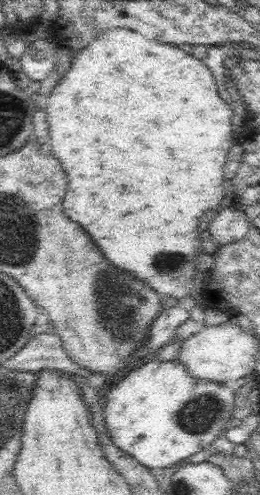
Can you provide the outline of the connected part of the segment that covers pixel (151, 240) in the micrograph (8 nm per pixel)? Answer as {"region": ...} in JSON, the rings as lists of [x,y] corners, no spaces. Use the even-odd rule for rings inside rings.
{"region":[[[111,28],[101,33],[89,46],[81,49],[79,54],[71,62],[73,66],[65,72],[63,80],[53,88],[51,96],[42,102],[53,104],[47,106],[47,122],[49,122],[49,136],[53,144],[53,154],[55,158],[63,164],[67,172],[67,192],[63,200],[63,212],[79,222],[93,242],[99,246],[99,250],[105,254],[105,258],[121,268],[139,278],[147,286],[150,286],[158,296],[173,296],[177,300],[185,296],[195,296],[195,259],[199,245],[199,216],[207,210],[216,208],[228,187],[228,178],[224,176],[225,162],[229,158],[228,153],[235,143],[231,137],[231,120],[233,116],[232,108],[223,101],[217,91],[215,78],[211,71],[203,62],[196,59],[190,53],[185,53],[177,48],[175,44],[165,44],[149,39],[138,32],[127,30],[126,28]]]}

